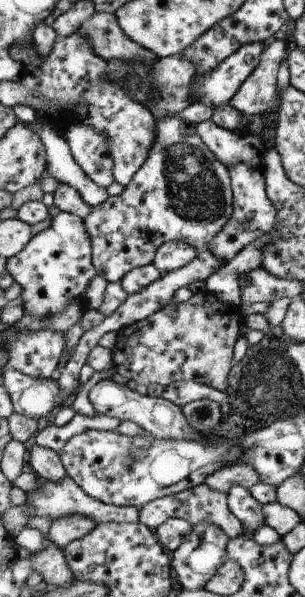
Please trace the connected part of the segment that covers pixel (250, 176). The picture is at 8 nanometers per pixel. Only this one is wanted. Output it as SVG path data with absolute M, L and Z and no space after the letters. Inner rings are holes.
M240 162L236 166L228 166L228 168L233 182L233 219L226 224L225 230L209 246L209 250L212 250L218 256L222 256L225 262L236 258L248 244L253 244L258 238L268 234L278 223L277 206L274 205L274 202L270 200L267 194L264 166L253 166L252 164Z

